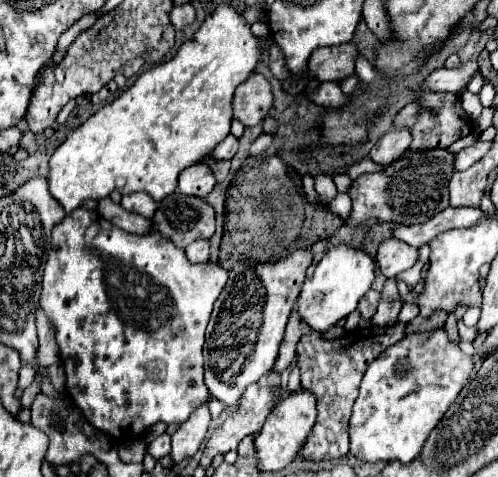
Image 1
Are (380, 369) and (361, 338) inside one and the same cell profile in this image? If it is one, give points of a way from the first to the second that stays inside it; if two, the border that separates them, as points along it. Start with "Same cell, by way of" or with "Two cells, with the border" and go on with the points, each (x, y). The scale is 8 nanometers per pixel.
Two cells, with the border (350, 443), (349, 424), (352, 407), (357, 399), (359, 386), (367, 368), (387, 348), (393, 347), (393, 344), (402, 340), (407, 334)

